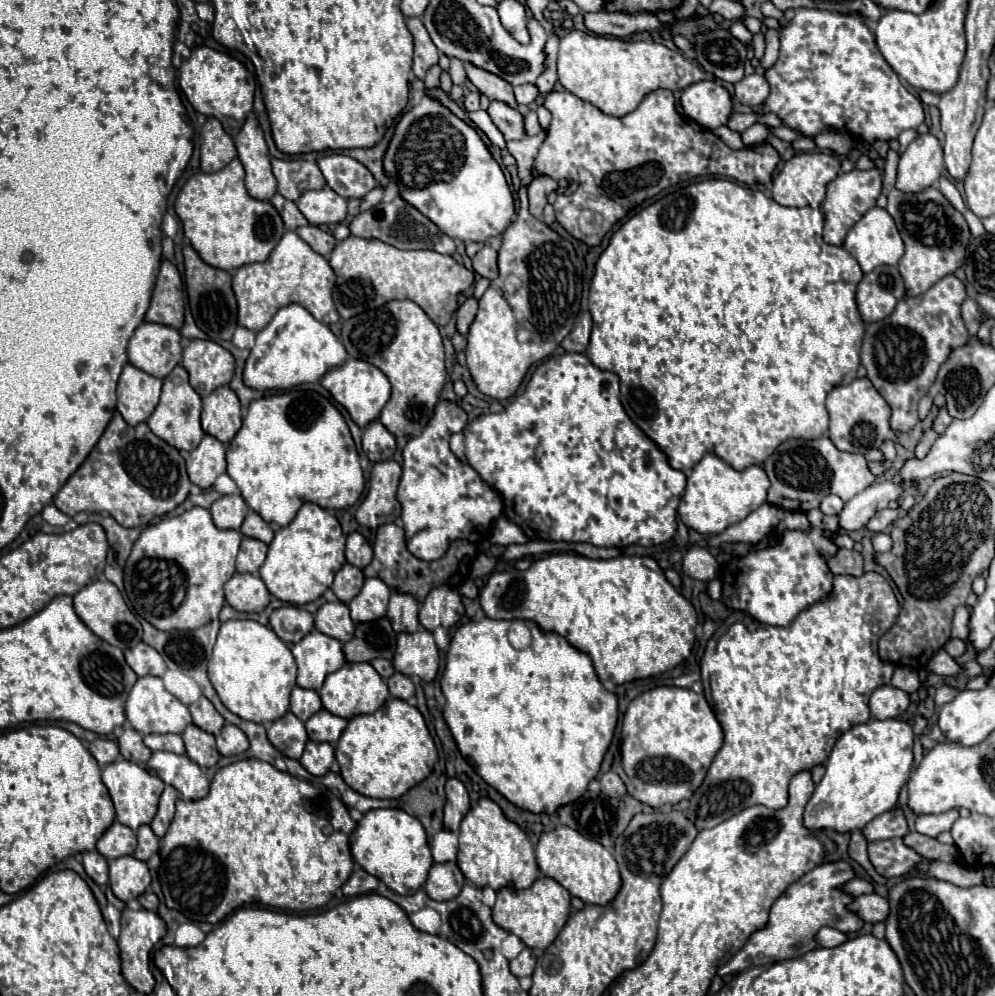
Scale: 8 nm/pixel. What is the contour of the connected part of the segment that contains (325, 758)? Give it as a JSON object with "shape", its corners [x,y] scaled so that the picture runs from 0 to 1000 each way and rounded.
{"shape":[[[311,743],[301,765],[305,767],[305,771],[311,777],[315,777],[315,779],[327,779],[331,775],[333,767],[337,765],[335,749],[333,747],[317,747],[317,745]]]}

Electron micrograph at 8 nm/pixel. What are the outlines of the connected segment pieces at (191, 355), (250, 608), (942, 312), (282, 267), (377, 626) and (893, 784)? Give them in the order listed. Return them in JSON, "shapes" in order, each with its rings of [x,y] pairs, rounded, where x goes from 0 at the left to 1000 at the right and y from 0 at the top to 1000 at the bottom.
{"shapes":[[[[192,341],[184,349],[182,367],[190,376],[194,392],[206,400],[216,390],[228,388],[234,378],[234,357],[214,341]]],[[[234,576],[234,580],[226,586],[226,602],[240,614],[264,614],[272,596],[260,578]]],[[[954,275],[930,295],[906,299],[895,317],[871,325],[865,347],[865,365],[871,369],[871,380],[877,384],[879,392],[895,410],[893,426],[897,434],[914,434],[920,430],[924,424],[924,402],[934,394],[946,365],[960,349],[966,349],[972,343],[974,337],[966,319],[966,303],[970,299],[968,283]]],[[[286,233],[266,263],[242,267],[234,275],[234,293],[240,305],[238,325],[252,333],[260,333],[272,323],[276,313],[288,305],[301,305],[321,323],[337,325],[341,321],[341,315],[333,299],[335,285],[337,273],[333,271],[331,263],[323,255],[315,253],[298,237],[298,233]]],[[[389,620],[361,627],[357,639],[345,647],[345,657],[349,665],[373,665],[377,661],[395,663],[399,637],[395,635]]],[[[873,723],[851,733],[839,747],[837,755],[829,765],[829,779],[819,791],[815,803],[809,809],[807,827],[813,833],[835,833],[835,835],[857,835],[869,831],[877,821],[895,813],[902,807],[904,793],[912,785],[918,767],[918,733],[908,723]]]]}

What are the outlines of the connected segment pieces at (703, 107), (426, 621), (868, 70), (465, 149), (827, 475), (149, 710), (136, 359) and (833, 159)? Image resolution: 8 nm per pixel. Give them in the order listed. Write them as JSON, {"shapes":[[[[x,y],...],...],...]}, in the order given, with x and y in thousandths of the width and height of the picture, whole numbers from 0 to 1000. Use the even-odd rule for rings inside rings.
{"shapes":[[[[705,80],[688,88],[684,94],[684,106],[690,118],[713,131],[731,124],[737,114],[733,90],[717,80]]],[[[437,590],[431,594],[429,602],[421,612],[421,624],[427,633],[435,635],[441,629],[455,631],[463,624],[467,616],[463,596],[453,590]]],[[[803,8],[803,10],[799,10],[799,16],[797,16],[795,24],[783,32],[783,40],[785,40],[783,60],[779,62],[777,68],[773,68],[773,70],[769,72],[769,78],[771,78],[773,86],[775,86],[775,94],[773,94],[771,102],[769,102],[769,110],[767,110],[767,112],[779,112],[779,114],[783,114],[783,116],[789,120],[789,127],[803,131],[807,137],[819,137],[819,135],[823,135],[827,129],[849,131],[849,129],[853,127],[851,133],[855,133],[859,139],[867,139],[867,141],[871,141],[871,143],[877,145],[881,139],[885,139],[885,141],[897,141],[897,139],[902,139],[908,131],[912,131],[912,129],[922,129],[922,127],[928,122],[930,114],[928,114],[926,100],[904,80],[904,76],[897,72],[897,68],[889,62],[889,58],[885,56],[885,52],[883,52],[881,46],[879,46],[877,34],[871,30],[871,26],[867,24],[867,18],[865,18],[865,16],[843,16],[843,14],[839,14],[839,12],[823,12],[823,10]]],[[[425,96],[425,100],[417,108],[403,116],[397,137],[387,155],[387,171],[399,181],[403,199],[417,207],[423,215],[427,215],[451,239],[487,245],[495,237],[504,237],[518,215],[516,197],[508,183],[508,177],[491,155],[489,147],[483,143],[481,135],[431,96]]],[[[831,438],[821,442],[797,440],[787,444],[767,464],[767,472],[771,474],[775,484],[771,504],[787,512],[801,512],[801,514],[811,514],[815,510],[821,510],[823,504],[833,496],[841,496],[845,502],[851,504],[881,482],[881,478],[873,472],[869,458],[843,454]]],[[[158,679],[138,681],[136,689],[130,695],[126,717],[128,717],[130,727],[142,737],[170,737],[170,735],[182,737],[192,727],[190,711],[182,703],[178,703],[174,697],[170,697],[164,689],[164,683]]],[[[144,323],[130,341],[130,363],[156,380],[166,380],[182,361],[180,339],[180,333],[170,327]]],[[[817,153],[817,155],[801,155],[789,163],[787,171],[777,179],[777,201],[785,207],[815,207],[823,209],[829,199],[829,187],[843,175],[845,161],[839,155]]]]}

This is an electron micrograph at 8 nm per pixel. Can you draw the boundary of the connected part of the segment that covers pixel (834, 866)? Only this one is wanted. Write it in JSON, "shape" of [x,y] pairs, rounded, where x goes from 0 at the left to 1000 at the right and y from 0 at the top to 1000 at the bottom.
{"shape":[[[849,863],[829,865],[829,867],[823,867],[821,871],[817,871],[815,876],[811,876],[811,880],[807,880],[805,884],[795,888],[779,904],[775,918],[773,918],[771,932],[759,936],[751,944],[751,948],[729,970],[723,972],[723,980],[747,976],[747,974],[751,974],[755,970],[763,970],[763,968],[805,962],[807,958],[823,952],[821,936],[827,930],[835,930],[835,932],[841,932],[845,936],[851,936],[851,938],[865,936],[869,926],[863,922],[861,916],[853,914],[853,908],[859,902],[847,894],[847,890],[857,882],[859,882],[859,873]]]}

